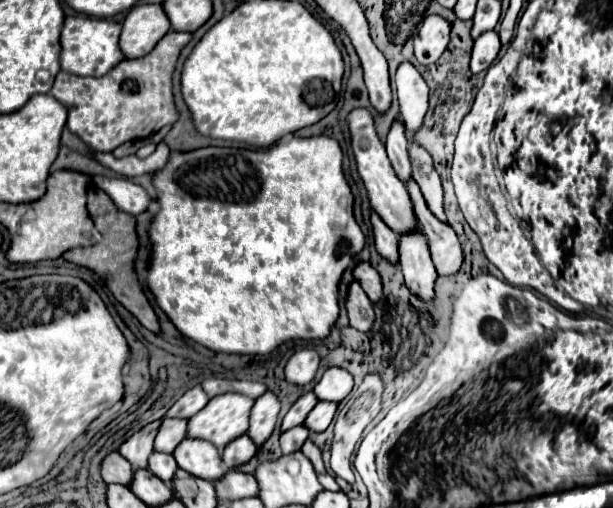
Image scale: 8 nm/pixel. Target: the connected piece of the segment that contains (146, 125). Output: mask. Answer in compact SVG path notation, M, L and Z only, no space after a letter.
M169 30L155 48L143 58L121 60L101 78L83 78L59 72L51 96L68 110L67 127L79 136L91 150L113 152L123 142L133 142L151 136L153 132L177 120L177 110L171 92L171 72L181 48L191 40L191 34Z

